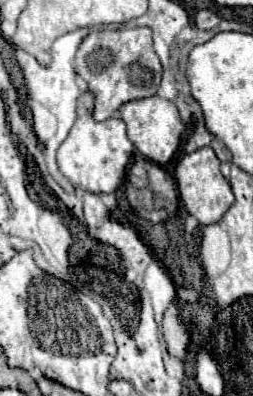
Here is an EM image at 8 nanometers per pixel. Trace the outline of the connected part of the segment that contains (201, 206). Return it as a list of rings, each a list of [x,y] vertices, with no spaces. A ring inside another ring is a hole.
[[[199,148],[191,154],[185,154],[177,168],[175,168],[175,176],[177,176],[177,186],[179,186],[179,196],[181,200],[185,200],[185,208],[189,214],[193,214],[201,224],[213,224],[219,222],[223,218],[223,214],[227,212],[229,204],[233,204],[233,192],[229,182],[223,178],[221,170],[219,170],[219,158],[213,152],[213,148]]]

